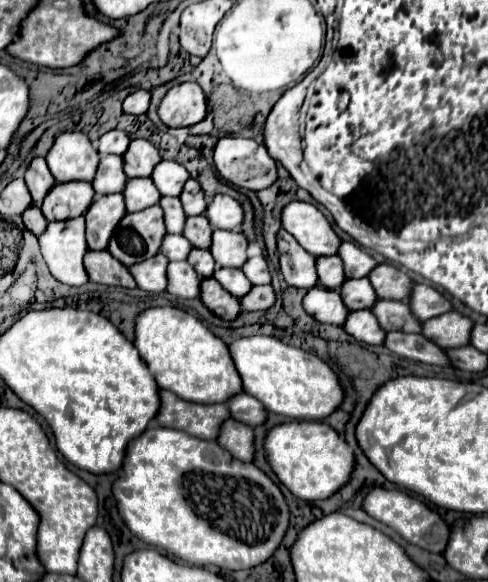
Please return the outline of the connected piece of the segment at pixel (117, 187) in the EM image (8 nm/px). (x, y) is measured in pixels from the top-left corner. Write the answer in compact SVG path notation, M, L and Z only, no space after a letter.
M101 156L101 164L97 176L93 180L93 188L99 196L123 192L127 184L127 176L123 172L123 158L121 156Z

